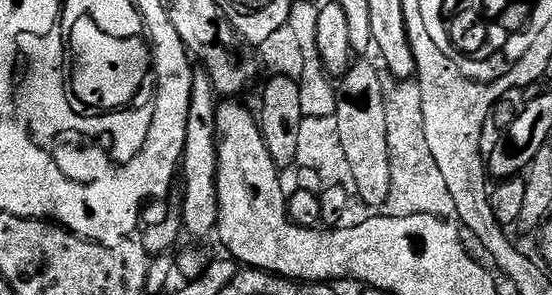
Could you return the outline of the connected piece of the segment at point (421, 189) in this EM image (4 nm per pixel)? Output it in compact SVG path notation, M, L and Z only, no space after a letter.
M406 92L399 105L392 106L388 116L391 187L390 196L385 204L386 214L395 217L413 217L414 215L455 215L455 202L429 153L429 141L425 141L425 129L422 119L411 119L411 99L414 92Z

